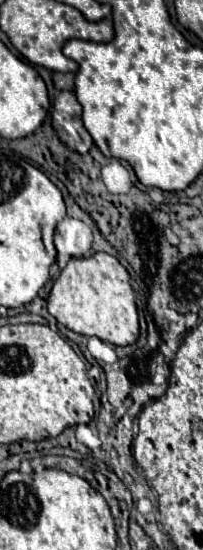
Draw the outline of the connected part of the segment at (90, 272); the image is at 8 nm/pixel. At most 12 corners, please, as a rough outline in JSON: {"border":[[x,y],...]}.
{"border":[[107,253],[71,259],[47,297],[67,329],[139,337],[131,277]]}

